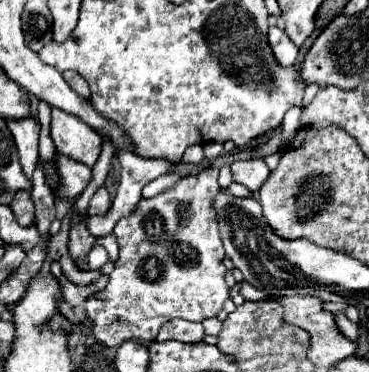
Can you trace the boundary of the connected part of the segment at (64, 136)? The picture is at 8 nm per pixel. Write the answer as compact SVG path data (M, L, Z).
M57 108L51 112L51 138L61 154L87 166L95 164L103 142L85 122Z

